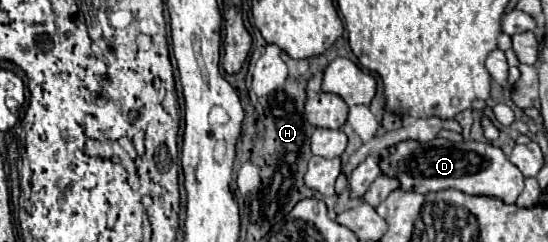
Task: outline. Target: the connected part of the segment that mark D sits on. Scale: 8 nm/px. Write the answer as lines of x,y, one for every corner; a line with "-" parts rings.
435,137
427,143
417,139
399,141
393,147
393,153
381,155
379,167
383,175
399,181
399,189
415,193
459,189
469,195
493,195
505,203
515,203
524,189
524,176
509,159
505,159
505,153
495,145
481,141
453,143
441,137

